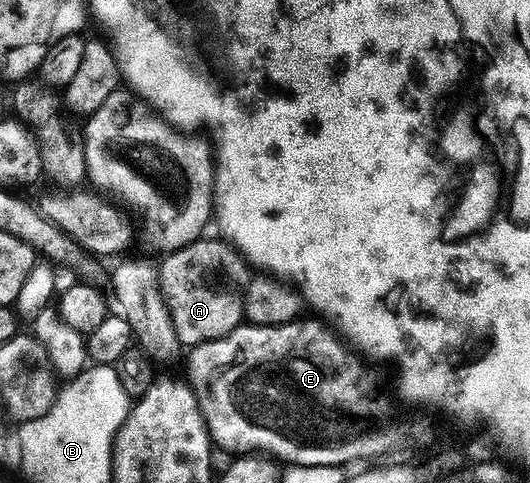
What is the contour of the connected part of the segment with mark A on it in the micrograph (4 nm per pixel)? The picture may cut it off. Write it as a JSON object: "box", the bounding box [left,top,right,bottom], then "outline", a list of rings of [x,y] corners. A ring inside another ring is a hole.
{"box":[157,243,244,349],"outline":[[[191,243],[178,251],[169,252],[163,259],[166,260],[157,264],[159,285],[176,329],[176,337],[180,337],[183,348],[193,349],[199,343],[219,339],[238,328],[244,319],[241,298],[214,288],[209,267],[194,263],[194,247]]]}

